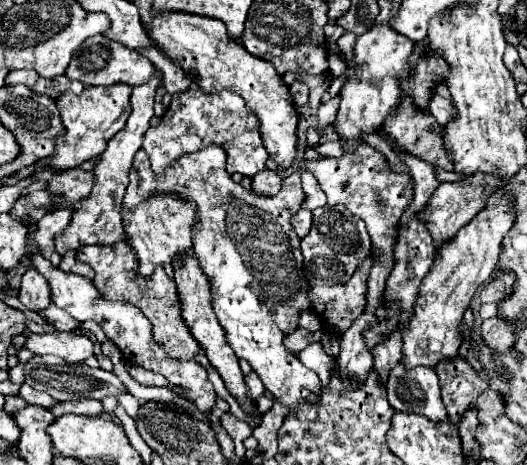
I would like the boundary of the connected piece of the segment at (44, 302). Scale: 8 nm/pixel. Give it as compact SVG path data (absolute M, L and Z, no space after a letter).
M34 268L26 270L26 274L22 276L18 298L30 310L48 308L50 306L50 288L44 282L44 276L40 276Z

